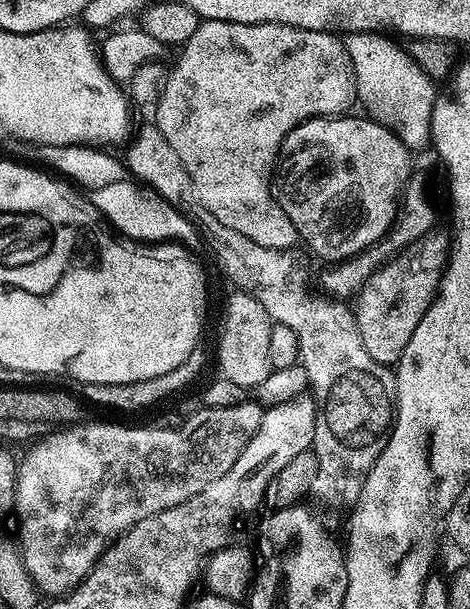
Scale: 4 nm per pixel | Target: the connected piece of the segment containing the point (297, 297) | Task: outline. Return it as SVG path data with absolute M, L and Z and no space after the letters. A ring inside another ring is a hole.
M147 123L147 126L136 135L135 142L127 149L125 164L126 172L136 182L145 183L146 188L165 198L175 209L183 213L185 219L195 225L206 248L209 247L215 252L215 257L229 280L240 281L243 284L240 286L254 295L261 303L261 307L265 307L274 324L289 327L293 335L297 335L298 364L303 365L308 372L310 388L313 390L319 412L315 422L313 442L313 452L319 464L314 492L320 493L327 501L340 501L341 504L347 505L346 507L354 506L358 502L363 479L369 475L373 463L377 463L381 451L387 445L391 426L395 424L397 404L394 372L388 366L375 362L362 345L356 314L350 308L347 310L343 306L346 304L340 300L322 299L323 301L315 302L311 298L311 293L307 290L307 269L303 266L302 259L298 257L298 252L261 247L261 243L253 243L253 239L245 239L245 235L233 231L233 227L225 227L225 223L221 223L221 219L217 219L213 211L203 206L195 190L193 179L189 179L189 171L185 171L181 159L177 159L177 151L169 147L169 139L165 139L165 135L161 135L161 131L155 128L154 124Z

